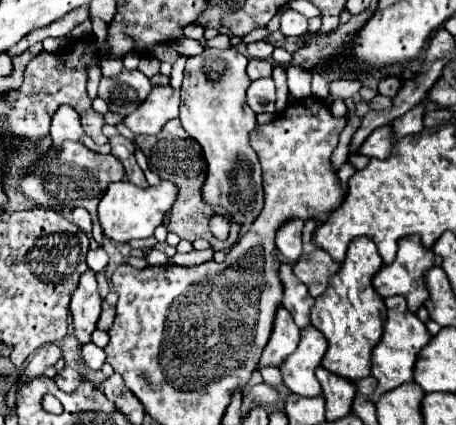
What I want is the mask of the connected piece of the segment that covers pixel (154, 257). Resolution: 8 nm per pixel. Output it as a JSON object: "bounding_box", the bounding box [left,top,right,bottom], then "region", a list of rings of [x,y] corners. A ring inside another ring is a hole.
{"bounding_box":[145,250,169,266],"region":[[[149,250],[147,254],[145,254],[145,262],[149,264],[149,266],[165,266],[167,262],[169,262],[169,258],[163,254],[163,252],[159,252],[159,250]]]}

